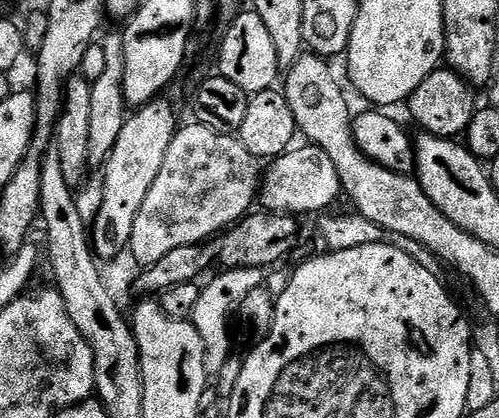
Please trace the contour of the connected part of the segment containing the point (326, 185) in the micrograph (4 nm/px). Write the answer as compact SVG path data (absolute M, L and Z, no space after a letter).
M312 144L300 146L288 149L266 165L258 194L260 207L264 211L302 216L305 212L319 212L333 205L337 198L340 199L340 179L329 154Z

